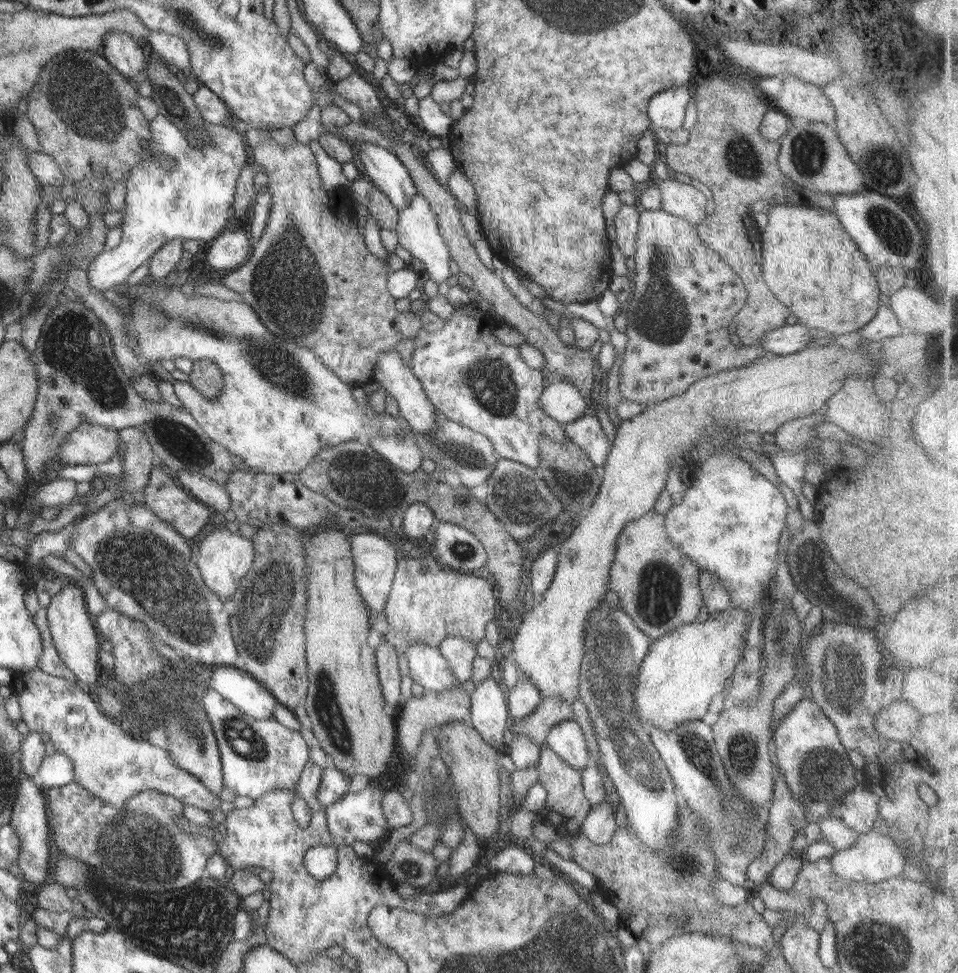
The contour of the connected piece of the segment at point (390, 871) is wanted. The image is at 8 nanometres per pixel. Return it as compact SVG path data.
M410 839L400 841L392 852L392 857L384 864L383 868L391 878L394 884L405 883L416 889L426 887L432 884L439 862L434 858L433 853L418 849L410 843Z

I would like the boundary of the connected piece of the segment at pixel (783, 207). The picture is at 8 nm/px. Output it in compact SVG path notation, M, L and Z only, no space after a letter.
M777 204L767 212L768 226L761 231L762 272L772 294L810 330L821 330L834 338L868 324L881 307L877 273L872 274L866 255L844 232L834 211L806 205Z

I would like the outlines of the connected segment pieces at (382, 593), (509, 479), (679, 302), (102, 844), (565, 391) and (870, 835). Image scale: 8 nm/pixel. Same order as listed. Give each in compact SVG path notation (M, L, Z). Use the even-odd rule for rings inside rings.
M365 533L350 535L348 538L355 562L355 583L361 592L364 602L368 605L373 620L387 604L397 571L396 548L384 536Z
M498 459L496 468L486 480L487 505L495 513L496 518L503 524L505 530L516 540L525 540L534 535L544 524L552 521L563 506L556 495L550 490L547 482L528 467L512 460Z
M640 209L640 221L638 224L638 232L635 236L636 252L632 258L632 263L636 265L636 276L634 276L634 292L628 302L628 310L626 310L626 318L628 322L628 330L626 336L628 337L625 352L623 353L623 363L621 365L621 373L619 375L619 388L620 393L624 399L632 401L632 403L648 406L650 403L658 403L664 400L669 400L674 396L679 396L684 393L693 382L698 379L718 374L720 371L726 371L732 368L740 368L741 366L750 366L754 362L754 358L758 360L763 356L766 351L763 350L750 350L749 346L743 345L735 347L731 341L730 324L732 324L735 316L742 310L747 304L747 290L745 284L739 275L730 268L729 264L726 264L721 259L721 256L710 247L703 243L703 239L698 234L697 227L689 224L682 218L667 214L664 210L646 210Z
M74 782L44 793L50 834L59 850L99 869L120 885L152 893L186 888L207 875L208 859L217 853L212 839L187 833L175 823L184 804L169 794L145 790L116 808Z
M566 378L556 379L548 388L544 388L540 396L542 412L560 426L580 419L586 414L588 405L589 400L584 399L580 391Z
M874 829L859 835L857 843L852 848L835 851L831 859L832 869L836 877L842 881L854 881L858 883L877 883L888 881L902 876L902 868L906 862L906 856L900 852L900 846L894 844L883 832Z

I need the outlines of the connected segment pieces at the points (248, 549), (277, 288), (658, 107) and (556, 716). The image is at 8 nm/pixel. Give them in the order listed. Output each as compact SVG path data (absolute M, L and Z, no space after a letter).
M225 528L223 530L215 529L208 533L206 538L198 544L191 559L200 569L205 585L218 596L229 599L238 590L244 576L252 570L254 553L252 540L243 538L240 532L232 533Z
M271 138L255 146L253 151L254 160L269 178L267 188L272 195L272 204L267 226L260 240L252 246L247 261L229 271L232 274L219 274L218 281L238 292L243 302L277 338L307 346L344 384L362 387L367 378L375 376L381 354L400 340L414 338L423 327L423 320L420 314L399 312L394 307L395 298L387 289L391 269L368 251L363 231L356 230L352 216L336 214L336 200L323 188L315 154L308 145L297 140L290 147L282 147Z
M688 85L670 87L656 94L648 104L648 118L651 122L649 129L653 131L658 127L676 130L682 127L690 98Z
M558 696L542 699L532 714L523 719L511 721L509 738L516 734L527 736L541 749L546 746L547 734L555 724L573 718L571 706L572 704Z

